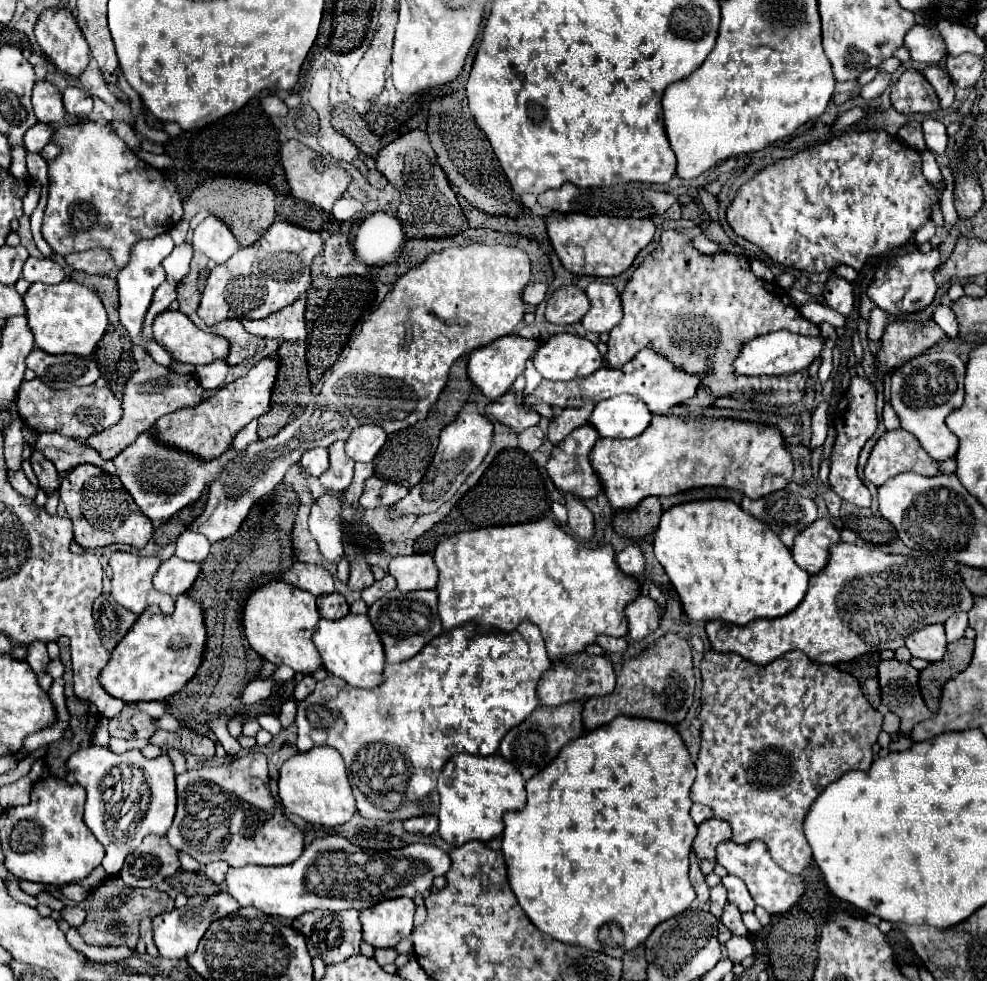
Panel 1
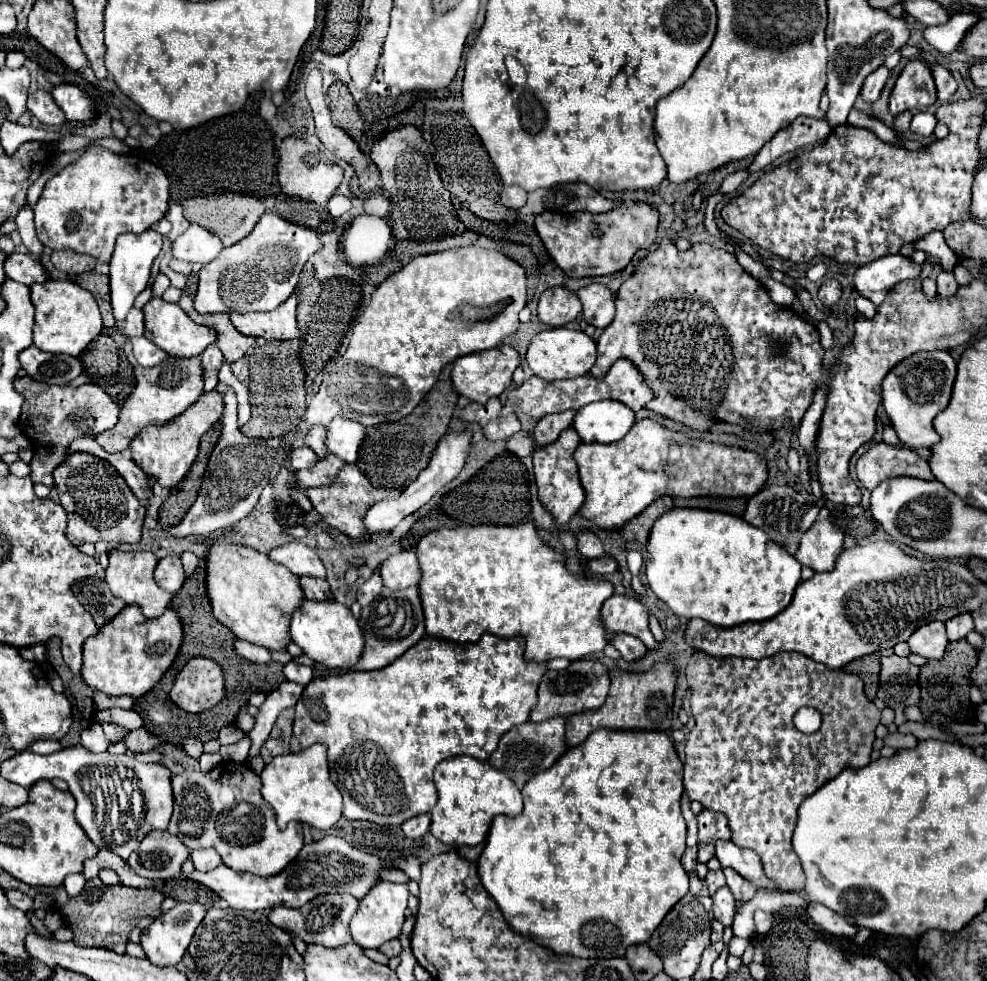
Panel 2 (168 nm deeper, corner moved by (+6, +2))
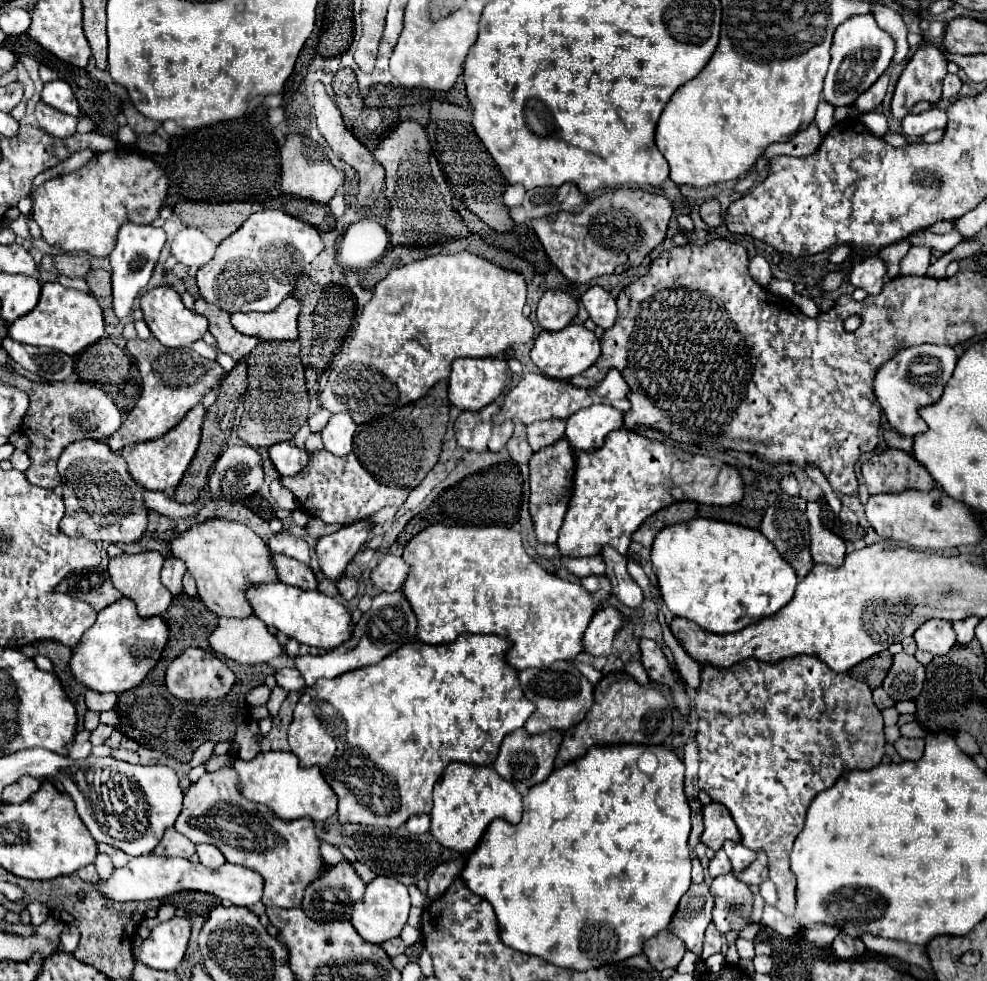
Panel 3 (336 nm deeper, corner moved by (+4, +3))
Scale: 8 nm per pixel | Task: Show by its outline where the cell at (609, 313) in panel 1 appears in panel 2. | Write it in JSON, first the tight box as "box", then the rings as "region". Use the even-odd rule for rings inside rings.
{"box":[577,284,615,328],"region":[[[589,284],[577,290],[577,296],[583,304],[583,316],[595,328],[607,328],[615,316],[613,294],[603,284]]]}

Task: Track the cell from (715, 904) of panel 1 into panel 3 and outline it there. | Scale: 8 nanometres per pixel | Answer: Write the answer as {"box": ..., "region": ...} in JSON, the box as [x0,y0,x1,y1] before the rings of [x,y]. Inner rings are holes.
{"box":[709,849,731,879],"region":[[[719,849],[715,853],[715,859],[709,863],[709,875],[711,875],[711,879],[715,879],[715,877],[725,875],[725,873],[731,873],[731,863],[729,863],[725,851]]]}

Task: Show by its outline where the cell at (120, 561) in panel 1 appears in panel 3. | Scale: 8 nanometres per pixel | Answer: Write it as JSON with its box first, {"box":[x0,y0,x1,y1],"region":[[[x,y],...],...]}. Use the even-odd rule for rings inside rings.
{"box":[109,551,171,617],"region":[[[143,551],[137,555],[129,555],[123,553],[119,557],[109,559],[109,575],[113,585],[117,587],[117,591],[127,597],[133,599],[137,605],[137,611],[141,617],[155,617],[155,615],[163,615],[165,609],[171,605],[171,593],[161,585],[159,581],[159,571],[163,567],[163,557],[157,551]]]}

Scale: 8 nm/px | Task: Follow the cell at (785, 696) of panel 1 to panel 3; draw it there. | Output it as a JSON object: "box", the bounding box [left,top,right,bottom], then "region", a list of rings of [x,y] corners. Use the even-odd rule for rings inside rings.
{"box":[695,655,885,915],"region":[[[797,655],[797,657],[787,657],[781,659],[777,663],[761,663],[757,659],[745,659],[737,665],[731,665],[727,669],[717,669],[709,663],[705,663],[701,667],[701,685],[697,689],[695,695],[695,711],[699,715],[699,725],[697,725],[697,745],[699,745],[699,789],[705,791],[711,801],[725,805],[731,815],[733,821],[741,833],[741,843],[757,853],[765,853],[769,859],[769,879],[777,885],[777,909],[785,915],[793,915],[795,913],[795,883],[797,879],[793,877],[793,871],[789,867],[789,853],[793,847],[795,837],[801,833],[803,823],[805,823],[805,811],[811,803],[811,799],[829,789],[843,771],[853,771],[853,769],[871,769],[875,765],[881,763],[883,757],[883,745],[885,745],[885,737],[883,737],[883,719],[881,719],[881,711],[875,707],[873,699],[871,699],[871,689],[865,685],[865,681],[857,681],[853,677],[849,677],[847,673],[833,673],[823,661],[819,661],[817,657],[811,655]]]}

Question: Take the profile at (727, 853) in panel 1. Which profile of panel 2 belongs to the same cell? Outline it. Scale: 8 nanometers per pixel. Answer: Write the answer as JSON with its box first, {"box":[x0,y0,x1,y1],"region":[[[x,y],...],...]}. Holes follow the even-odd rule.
{"box":[715,840,775,888],"region":[[[719,840],[715,846],[715,856],[719,858],[723,868],[737,870],[743,878],[755,882],[757,888],[775,888],[773,882],[767,882],[767,876],[763,874],[763,864],[753,850],[735,846],[731,840]]]}

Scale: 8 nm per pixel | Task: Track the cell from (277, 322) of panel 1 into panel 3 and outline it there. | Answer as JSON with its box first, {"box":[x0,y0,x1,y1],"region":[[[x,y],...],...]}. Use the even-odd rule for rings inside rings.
{"box":[230,297,299,341],"region":[[[287,297],[275,311],[236,312],[230,314],[231,323],[243,335],[255,335],[267,341],[285,341],[297,337],[299,301]]]}

